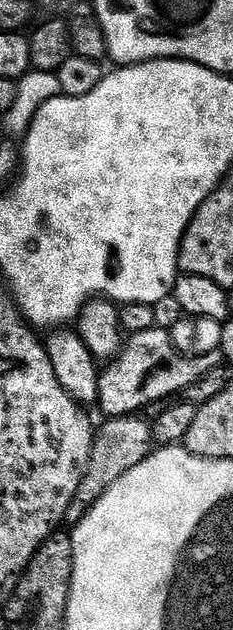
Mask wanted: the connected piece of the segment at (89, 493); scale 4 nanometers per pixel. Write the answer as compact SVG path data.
M138 414L129 416L116 416L107 419L106 425L100 427L94 433L92 442L92 454L88 458L88 470L84 470L84 478L80 478L80 487L76 489L76 498L66 511L65 523L73 526L80 523L86 517L91 506L102 497L117 480L124 478L132 466L140 466L149 458L152 449L155 447L154 430L149 419L141 420L143 417Z

